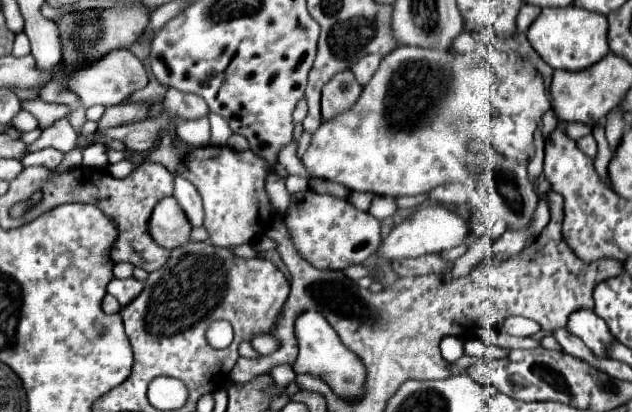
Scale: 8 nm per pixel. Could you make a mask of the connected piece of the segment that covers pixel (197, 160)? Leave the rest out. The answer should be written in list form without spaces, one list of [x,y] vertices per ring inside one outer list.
[[[179,145],[183,151],[183,167],[179,167],[179,175],[189,179],[205,205],[205,227],[209,231],[209,241],[221,247],[237,247],[243,243],[251,243],[253,237],[261,235],[271,221],[271,201],[265,191],[265,179],[271,173],[271,165],[255,155],[253,151],[235,151],[231,147],[187,147]]]

